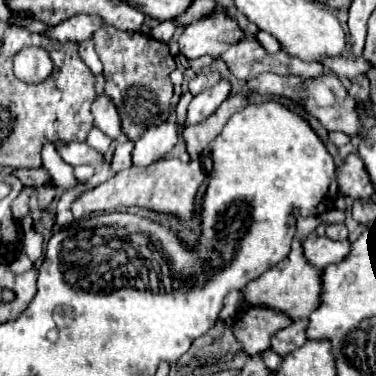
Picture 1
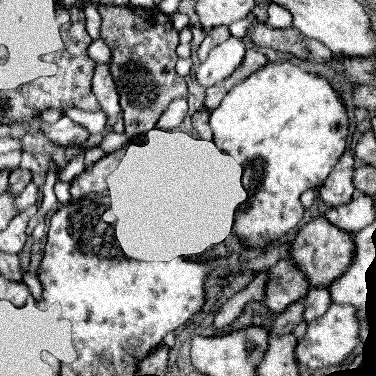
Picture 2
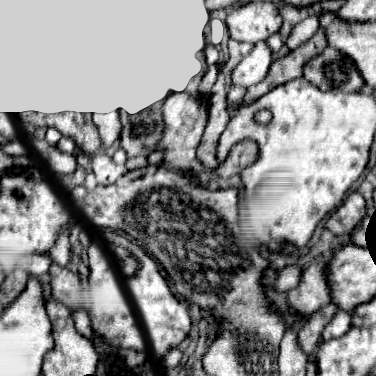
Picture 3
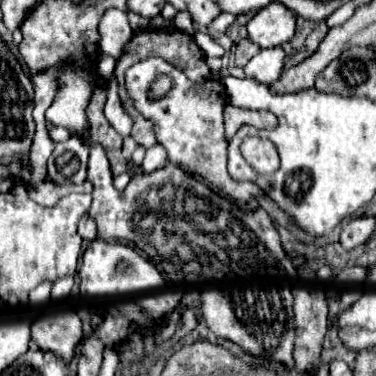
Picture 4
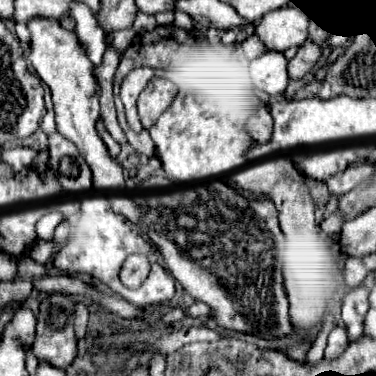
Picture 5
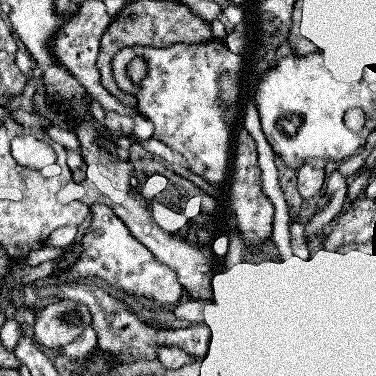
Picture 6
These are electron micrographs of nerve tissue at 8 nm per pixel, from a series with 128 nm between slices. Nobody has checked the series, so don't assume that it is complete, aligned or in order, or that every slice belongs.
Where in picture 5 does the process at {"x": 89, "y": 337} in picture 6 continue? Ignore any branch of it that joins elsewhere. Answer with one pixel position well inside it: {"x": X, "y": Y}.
{"x": 82, "y": 313}

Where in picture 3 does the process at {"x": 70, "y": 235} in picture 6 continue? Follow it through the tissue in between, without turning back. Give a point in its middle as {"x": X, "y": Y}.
{"x": 38, "y": 265}

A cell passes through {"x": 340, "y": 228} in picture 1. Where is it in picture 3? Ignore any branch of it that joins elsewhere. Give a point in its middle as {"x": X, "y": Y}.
{"x": 346, "y": 220}

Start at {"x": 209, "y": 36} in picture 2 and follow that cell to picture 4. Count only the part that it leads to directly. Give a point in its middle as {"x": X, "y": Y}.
{"x": 246, "y": 50}

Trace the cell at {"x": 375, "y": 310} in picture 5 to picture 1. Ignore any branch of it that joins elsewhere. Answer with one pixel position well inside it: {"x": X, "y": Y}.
{"x": 303, "y": 372}

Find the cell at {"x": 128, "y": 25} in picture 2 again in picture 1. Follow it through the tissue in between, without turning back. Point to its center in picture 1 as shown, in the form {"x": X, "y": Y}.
{"x": 137, "y": 67}

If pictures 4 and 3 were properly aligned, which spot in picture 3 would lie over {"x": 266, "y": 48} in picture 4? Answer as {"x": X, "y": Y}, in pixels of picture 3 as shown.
{"x": 261, "y": 41}

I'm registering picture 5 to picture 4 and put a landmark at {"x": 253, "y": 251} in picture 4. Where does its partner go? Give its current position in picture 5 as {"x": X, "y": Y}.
{"x": 248, "y": 211}

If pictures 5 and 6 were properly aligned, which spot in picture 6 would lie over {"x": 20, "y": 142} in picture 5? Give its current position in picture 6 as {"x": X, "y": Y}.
{"x": 4, "y": 117}

